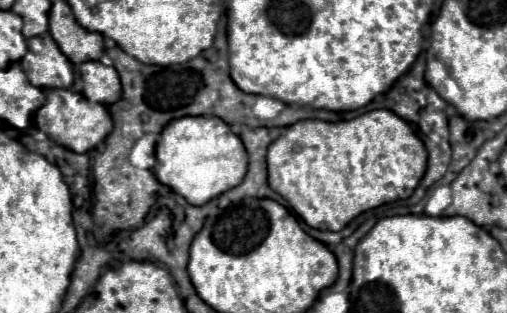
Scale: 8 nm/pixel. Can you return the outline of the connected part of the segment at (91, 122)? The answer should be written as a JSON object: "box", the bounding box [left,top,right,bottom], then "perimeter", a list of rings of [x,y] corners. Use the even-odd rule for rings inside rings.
{"box":[34,89,112,153],"perimeter":[[[47,89],[46,103],[36,111],[34,122],[54,143],[72,149],[74,153],[86,153],[94,149],[112,131],[112,117],[102,103],[90,103],[82,93],[71,89]]]}

